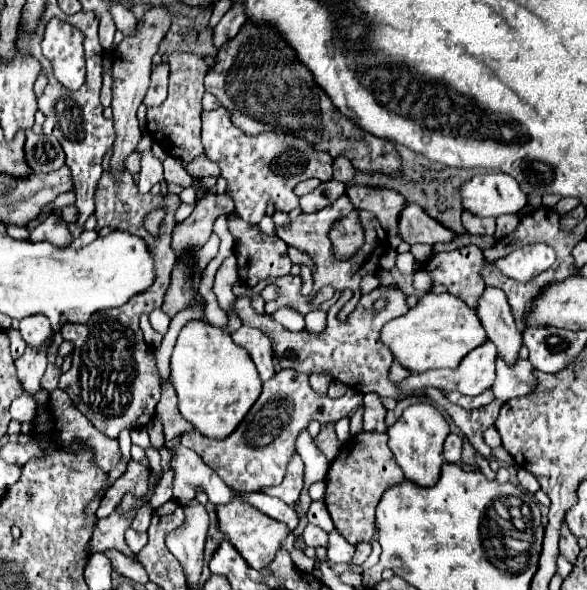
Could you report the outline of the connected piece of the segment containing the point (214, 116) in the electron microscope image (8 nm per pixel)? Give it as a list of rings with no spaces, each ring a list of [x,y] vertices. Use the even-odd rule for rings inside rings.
[[[224,107],[202,111],[202,145],[204,153],[220,165],[222,177],[228,181],[228,193],[236,203],[236,213],[254,225],[262,221],[268,201],[274,201],[276,209],[286,213],[298,207],[294,187],[300,181],[308,177],[332,179],[332,157],[328,153],[318,153],[310,147],[310,143],[294,135],[244,135],[238,127],[232,125],[230,113]]]

